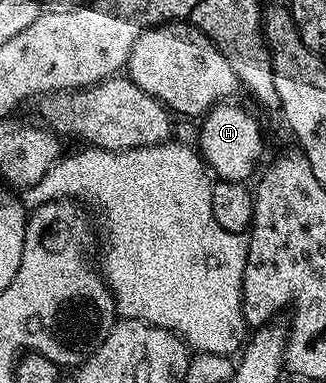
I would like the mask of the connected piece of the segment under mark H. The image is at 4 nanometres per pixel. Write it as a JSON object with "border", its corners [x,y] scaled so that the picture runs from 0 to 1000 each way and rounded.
{"border":[[[675,269],[653,277],[620,308],[623,339],[610,347],[607,397],[635,426],[638,444],[675,473],[742,473],[767,475],[767,462],[785,460],[782,428],[794,420],[794,407],[807,399],[807,337],[794,329],[794,316],[758,285],[742,285],[721,269]]]}

